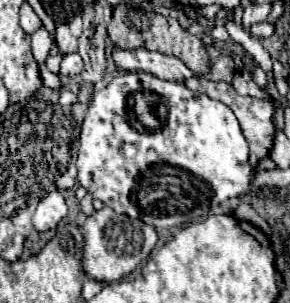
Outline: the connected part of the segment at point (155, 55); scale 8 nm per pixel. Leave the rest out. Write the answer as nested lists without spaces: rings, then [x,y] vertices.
[[[114,49],[112,59],[114,59],[118,69],[124,69],[124,71],[146,71],[146,73],[152,73],[152,75],[156,75],[160,79],[168,79],[168,81],[182,83],[182,81],[194,77],[194,71],[190,71],[180,59],[162,55],[158,51]]]

